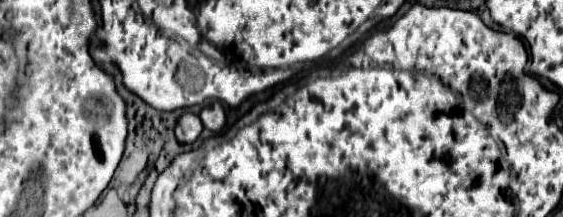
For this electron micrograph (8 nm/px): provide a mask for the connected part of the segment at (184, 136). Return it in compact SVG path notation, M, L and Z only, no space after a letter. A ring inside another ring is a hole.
M185 113L175 127L175 135L181 143L195 143L197 137L201 135L201 131L203 131L203 123L193 113Z

